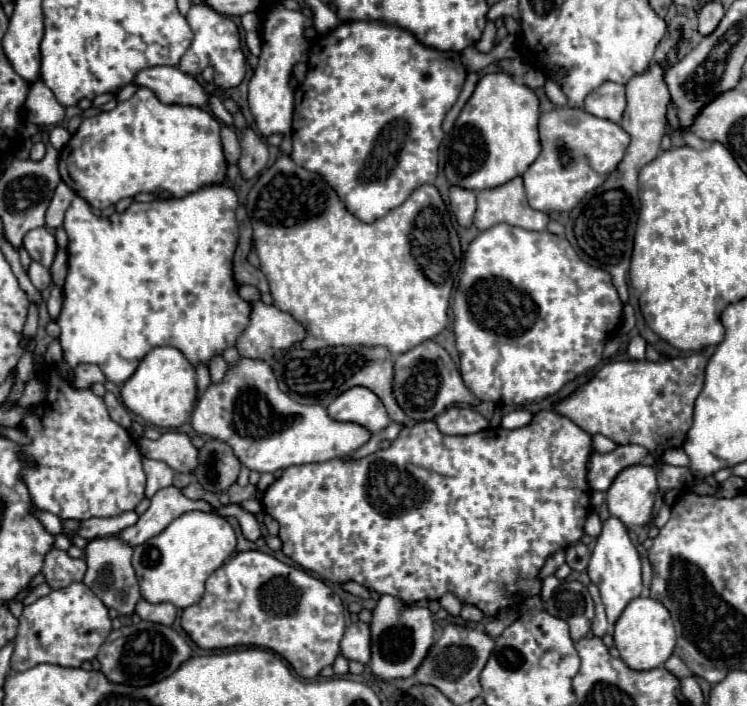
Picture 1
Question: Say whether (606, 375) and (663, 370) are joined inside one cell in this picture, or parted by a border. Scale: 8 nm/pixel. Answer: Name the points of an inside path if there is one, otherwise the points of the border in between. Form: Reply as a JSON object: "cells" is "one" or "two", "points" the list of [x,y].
{"cells":"one","points":[[625,369]]}

